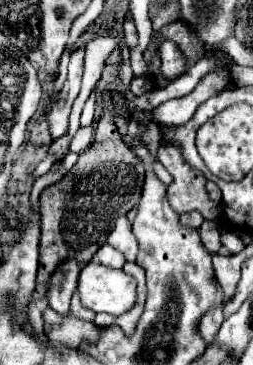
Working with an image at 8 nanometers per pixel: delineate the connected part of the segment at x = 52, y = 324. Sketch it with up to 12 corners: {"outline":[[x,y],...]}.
{"outline":[[43,312],[45,334],[67,346],[95,344],[99,328],[75,316]]}

